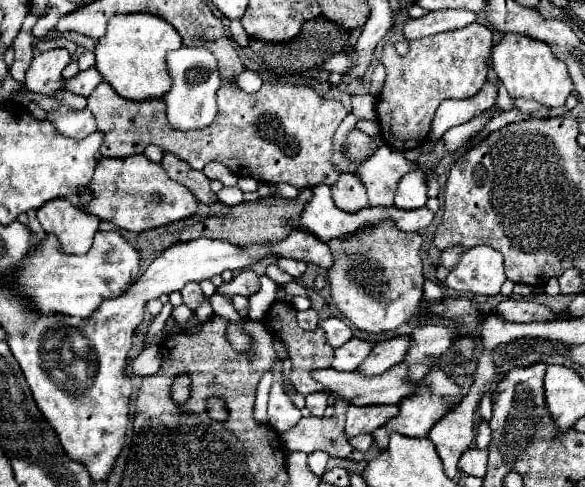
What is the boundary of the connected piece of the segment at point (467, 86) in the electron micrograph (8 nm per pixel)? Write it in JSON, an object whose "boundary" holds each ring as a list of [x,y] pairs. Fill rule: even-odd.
{"boundary":[[[470,24],[460,30],[450,30],[426,36],[422,40],[412,40],[406,56],[400,56],[394,48],[394,42],[388,40],[382,48],[380,58],[380,62],[386,68],[386,82],[376,102],[380,136],[390,138],[388,144],[394,144],[398,150],[422,146],[428,138],[432,120],[442,101],[468,99],[484,86],[488,76],[490,52],[492,30],[482,24]],[[404,100],[410,100],[406,102],[406,118]]]}

